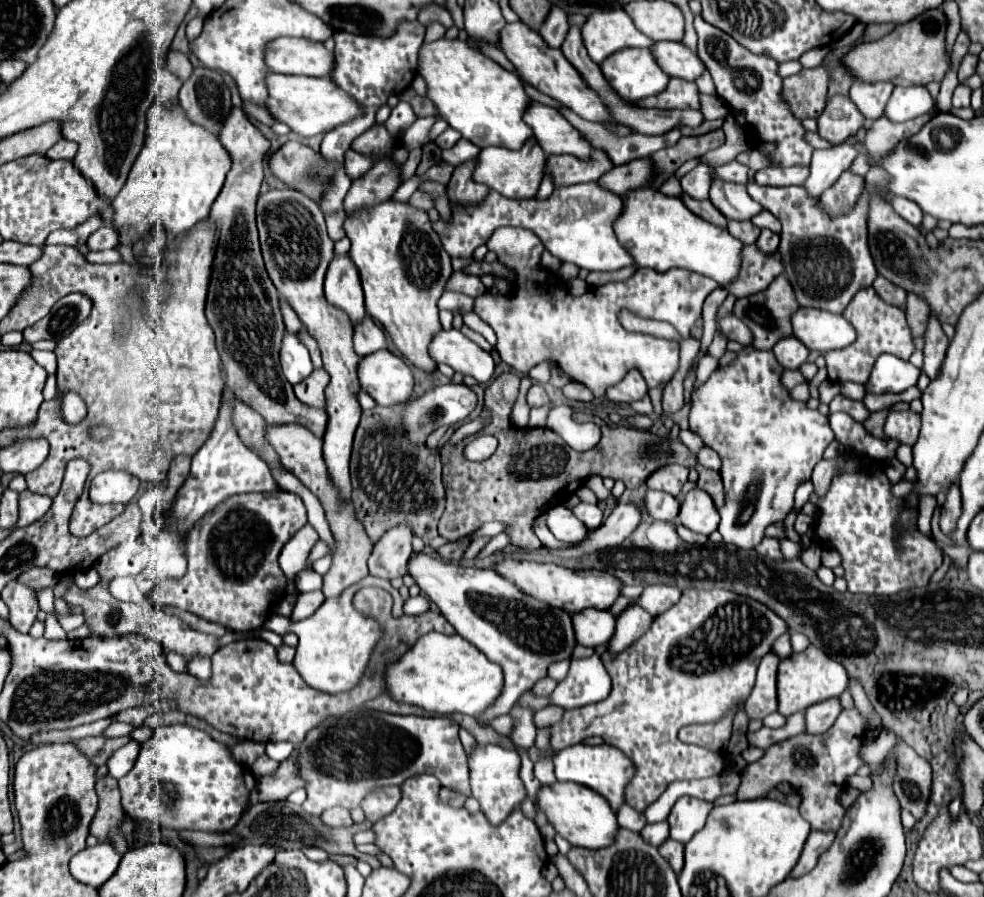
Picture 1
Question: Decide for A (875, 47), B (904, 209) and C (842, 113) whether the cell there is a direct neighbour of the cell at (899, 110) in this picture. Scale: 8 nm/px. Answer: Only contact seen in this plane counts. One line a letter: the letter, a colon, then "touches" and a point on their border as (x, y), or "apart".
A: touches (910, 85)
B: apart
C: apart

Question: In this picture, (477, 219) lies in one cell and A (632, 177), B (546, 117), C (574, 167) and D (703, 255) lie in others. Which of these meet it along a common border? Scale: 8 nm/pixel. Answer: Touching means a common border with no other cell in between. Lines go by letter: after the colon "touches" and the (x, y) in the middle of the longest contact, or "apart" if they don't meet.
A: touches (608, 190)
B: apart
C: touches (575, 183)
D: touches (616, 235)

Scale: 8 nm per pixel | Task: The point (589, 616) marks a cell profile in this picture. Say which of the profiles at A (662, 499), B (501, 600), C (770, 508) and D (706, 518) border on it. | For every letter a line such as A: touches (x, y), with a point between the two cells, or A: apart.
A: apart
B: touches (573, 629)
C: apart
D: apart

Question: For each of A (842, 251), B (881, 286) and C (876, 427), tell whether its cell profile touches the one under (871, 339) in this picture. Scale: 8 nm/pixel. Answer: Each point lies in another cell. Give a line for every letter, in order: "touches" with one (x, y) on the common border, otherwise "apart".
A: touches (854, 295)
B: touches (885, 300)
C: apart

